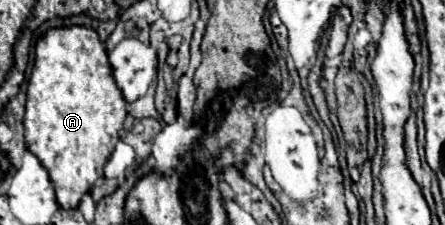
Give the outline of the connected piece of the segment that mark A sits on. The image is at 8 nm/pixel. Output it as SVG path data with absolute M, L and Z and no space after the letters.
M84 25L48 29L36 43L36 63L28 81L26 97L28 97L24 113L26 145L48 169L50 179L54 183L58 205L62 209L72 209L80 203L80 197L86 191L90 191L94 181L102 175L102 167L110 157L110 153L114 151L114 145L120 139L118 131L124 127L124 119L128 115L126 101L112 77L106 47L100 41L98 33Z

